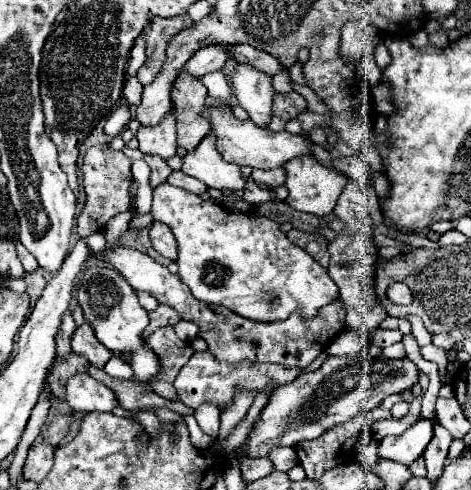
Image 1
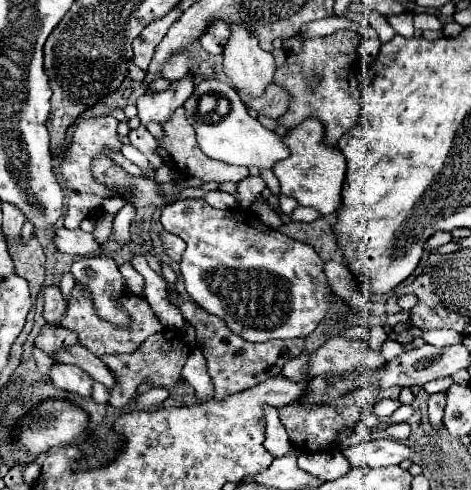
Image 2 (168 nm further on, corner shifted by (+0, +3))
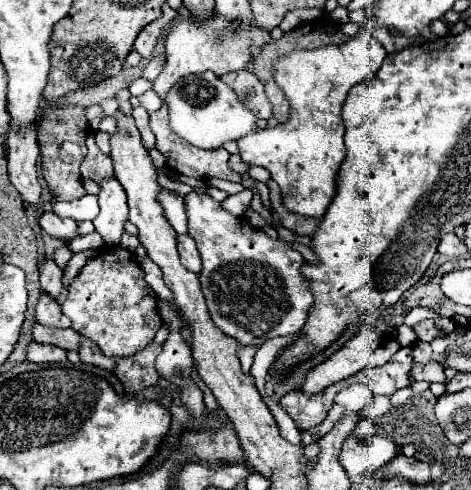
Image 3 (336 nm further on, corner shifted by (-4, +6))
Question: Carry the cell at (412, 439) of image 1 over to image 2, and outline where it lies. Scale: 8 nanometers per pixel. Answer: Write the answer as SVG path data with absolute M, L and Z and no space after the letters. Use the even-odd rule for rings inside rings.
M389 437L357 443L349 449L343 449L343 453L347 455L351 467L359 469L379 469L399 465L403 459L411 459L411 449Z

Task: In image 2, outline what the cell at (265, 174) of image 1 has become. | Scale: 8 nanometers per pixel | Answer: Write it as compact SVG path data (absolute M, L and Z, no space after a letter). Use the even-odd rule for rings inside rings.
M245 177L243 181L237 183L235 199L243 209L249 209L251 203L255 201L255 197L261 195L263 189L265 189L265 181L261 177Z

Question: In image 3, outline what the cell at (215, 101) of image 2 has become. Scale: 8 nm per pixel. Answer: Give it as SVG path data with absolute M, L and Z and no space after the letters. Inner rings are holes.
M201 72L181 80L181 84L169 90L169 96L165 102L169 104L169 118L175 134L179 134L187 142L203 150L223 148L225 142L231 142L231 140L237 142L239 138L257 130L255 114L251 114L251 110L247 110L247 106L239 102L235 90L231 90L213 72Z

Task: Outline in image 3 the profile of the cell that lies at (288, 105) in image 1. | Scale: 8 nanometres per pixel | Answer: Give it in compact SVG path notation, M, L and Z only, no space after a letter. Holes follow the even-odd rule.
M239 70L239 72L231 72L221 76L221 80L231 86L239 100L257 116L257 118L271 118L273 110L271 110L271 102L267 102L263 84L259 82L259 78L255 78L253 72L249 70Z

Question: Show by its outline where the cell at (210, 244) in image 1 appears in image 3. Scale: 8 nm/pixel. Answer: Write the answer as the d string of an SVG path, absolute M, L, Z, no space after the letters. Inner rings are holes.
M189 192L185 196L185 212L189 234L197 242L197 250L201 254L203 270L199 274L199 282L215 326L219 326L227 336L235 338L243 346L261 346L271 338L301 332L313 306L313 294L307 278L301 274L305 260L293 248L293 244L267 236L263 230L257 230L245 216L233 216L209 194Z

